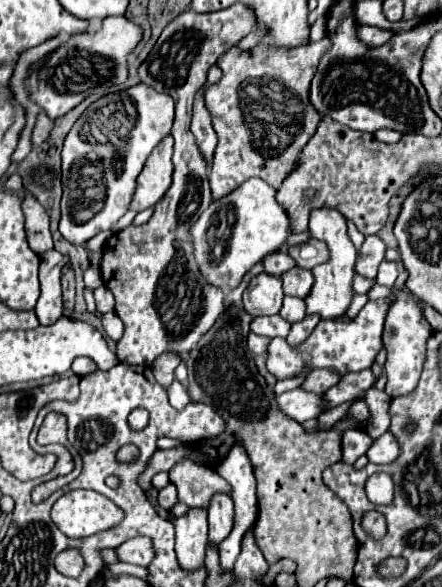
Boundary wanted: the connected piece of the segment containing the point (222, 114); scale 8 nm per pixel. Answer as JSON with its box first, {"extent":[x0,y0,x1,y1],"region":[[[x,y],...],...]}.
{"extent":[205,39,331,199],"region":[[[321,39],[317,43],[299,49],[267,49],[267,45],[257,45],[249,51],[241,51],[237,45],[233,45],[227,53],[219,57],[217,65],[223,71],[223,79],[215,85],[209,85],[205,91],[207,95],[205,101],[207,109],[211,111],[213,129],[219,137],[209,171],[213,199],[227,195],[241,181],[247,181],[249,177],[261,177],[267,183],[271,183],[271,187],[279,189],[283,179],[293,171],[297,155],[313,137],[321,121],[321,115],[315,111],[315,107],[311,107],[307,99],[307,87],[311,83],[311,75],[315,73],[319,57],[327,47],[331,47],[329,39]]]}

